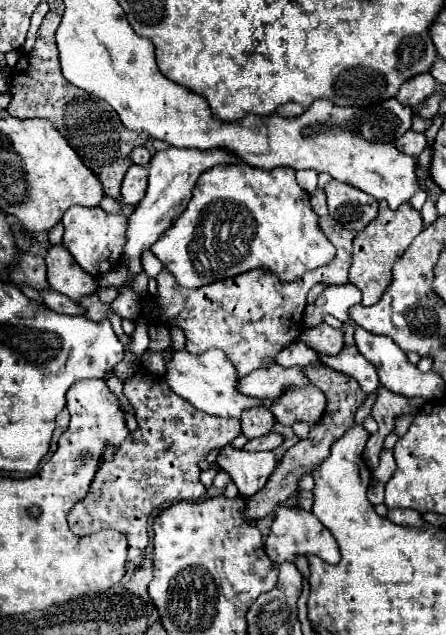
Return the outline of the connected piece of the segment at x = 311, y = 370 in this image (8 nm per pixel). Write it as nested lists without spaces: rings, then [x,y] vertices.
[[[318,363],[318,365],[306,365],[304,367],[304,375],[308,377],[308,381],[312,385],[316,385],[318,389],[324,391],[324,395],[326,395],[326,411],[324,411],[322,419],[310,429],[310,435],[306,439],[298,441],[294,447],[290,447],[284,453],[284,457],[280,459],[280,467],[276,467],[272,479],[268,481],[268,487],[264,487],[264,491],[260,491],[260,493],[256,493],[254,497],[248,499],[248,511],[246,511],[246,515],[248,515],[250,521],[252,519],[256,521],[260,517],[270,515],[282,501],[286,501],[296,491],[298,481],[306,473],[312,473],[330,455],[332,441],[340,439],[340,435],[344,435],[344,431],[348,431],[348,427],[354,425],[354,413],[356,413],[358,405],[362,405],[364,399],[366,399],[364,391],[358,389],[358,383],[352,377],[348,377],[348,375],[344,375],[340,371],[334,371],[334,369],[330,369],[330,367],[322,365],[322,363]]]

